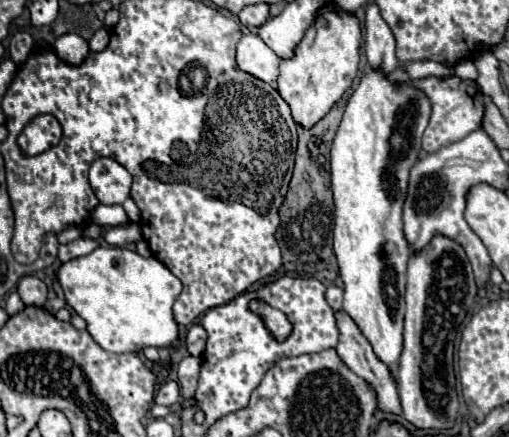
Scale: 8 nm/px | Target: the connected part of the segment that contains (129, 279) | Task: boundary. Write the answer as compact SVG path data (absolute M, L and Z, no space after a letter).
M99 246L87 256L61 264L57 280L67 306L87 322L87 332L103 350L137 352L147 346L177 346L171 306L183 286L155 256L143 258L127 248Z

